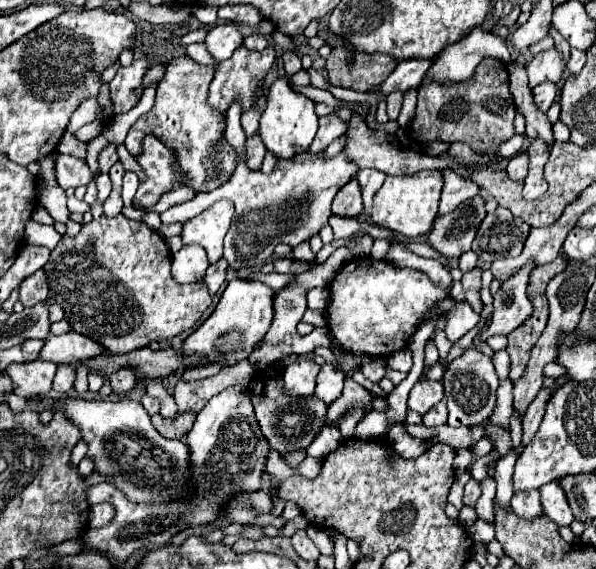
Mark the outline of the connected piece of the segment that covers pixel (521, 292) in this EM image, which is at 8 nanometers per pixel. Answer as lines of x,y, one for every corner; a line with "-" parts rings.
529,260
525,268
521,268
511,278
501,282
499,292
493,296
493,306
495,306
493,320
489,328
481,334
481,340
487,340
493,334
509,334
531,316
533,306
527,298
527,284
533,268
535,262

